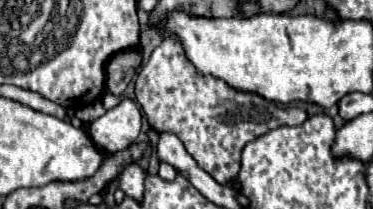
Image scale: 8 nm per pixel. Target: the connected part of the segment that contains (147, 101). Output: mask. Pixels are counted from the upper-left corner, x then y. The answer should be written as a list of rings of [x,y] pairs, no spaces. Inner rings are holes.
[[[167,36],[141,68],[135,96],[151,128],[179,136],[197,166],[211,174],[219,184],[229,184],[237,178],[241,168],[241,150],[247,142],[279,126],[299,126],[307,118],[301,108],[281,106],[255,94],[237,92],[223,80],[199,76],[173,36]]]

